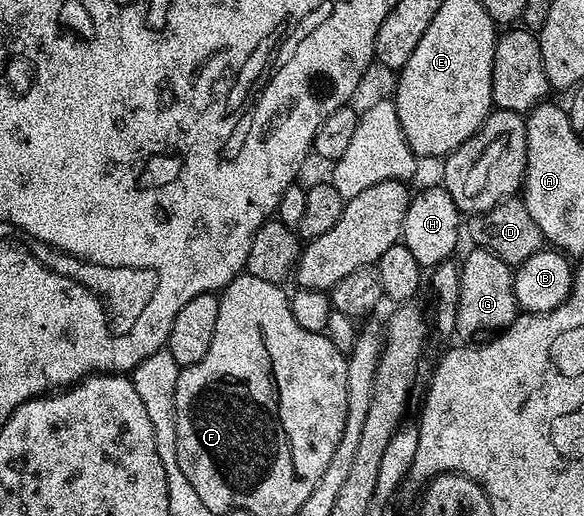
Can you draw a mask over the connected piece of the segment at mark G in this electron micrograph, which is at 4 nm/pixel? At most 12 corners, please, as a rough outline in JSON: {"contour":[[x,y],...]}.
{"contour":[[472,246],[459,263],[454,334],[471,341],[521,313],[512,264]]}

